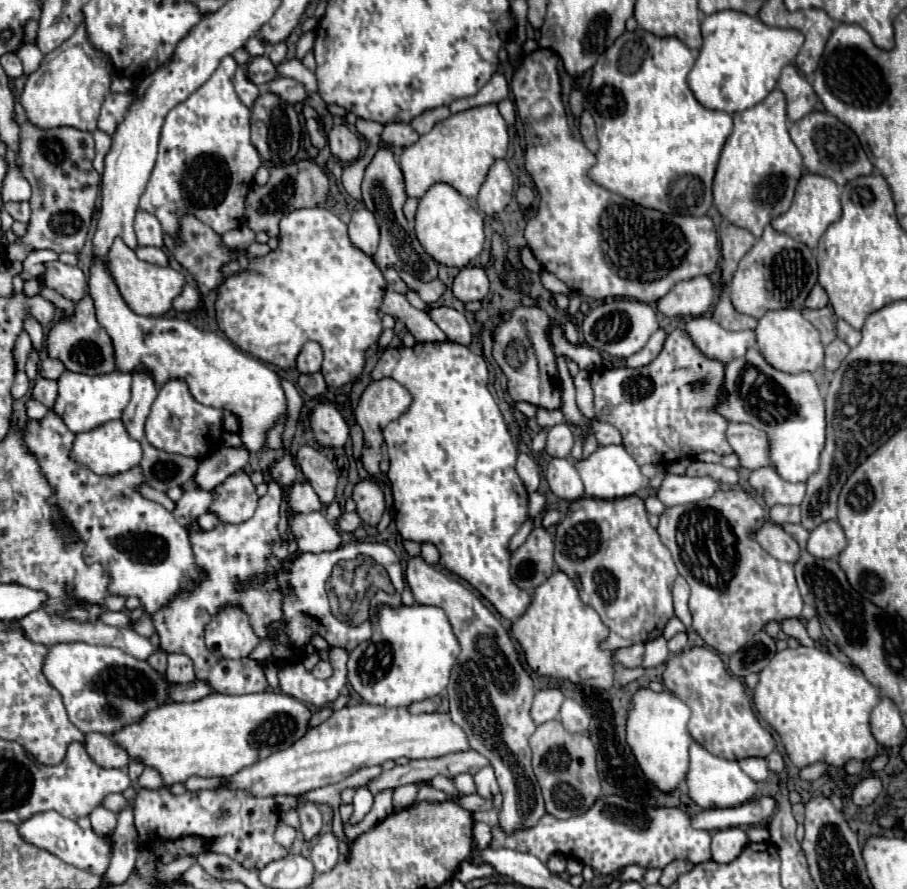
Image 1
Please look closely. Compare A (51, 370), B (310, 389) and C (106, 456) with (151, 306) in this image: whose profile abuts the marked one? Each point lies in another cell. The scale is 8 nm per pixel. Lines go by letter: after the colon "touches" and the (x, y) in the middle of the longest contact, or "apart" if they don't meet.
A: apart
B: apart
C: apart

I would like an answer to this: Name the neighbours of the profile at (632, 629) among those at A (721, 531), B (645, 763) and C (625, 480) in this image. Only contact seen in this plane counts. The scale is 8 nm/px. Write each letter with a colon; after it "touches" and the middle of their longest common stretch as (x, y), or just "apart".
A: touches (667, 549)
B: apart
C: touches (611, 499)

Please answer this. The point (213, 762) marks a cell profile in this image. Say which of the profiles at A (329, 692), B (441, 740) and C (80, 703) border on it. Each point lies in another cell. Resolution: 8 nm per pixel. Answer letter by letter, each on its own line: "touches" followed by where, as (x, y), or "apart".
A: touches (296, 698)
B: touches (269, 755)
C: touches (141, 717)

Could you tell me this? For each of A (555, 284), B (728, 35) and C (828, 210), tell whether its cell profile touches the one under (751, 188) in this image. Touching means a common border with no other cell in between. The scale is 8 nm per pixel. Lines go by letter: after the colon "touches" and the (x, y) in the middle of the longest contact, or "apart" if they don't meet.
A: apart
B: touches (754, 105)
C: touches (791, 201)

